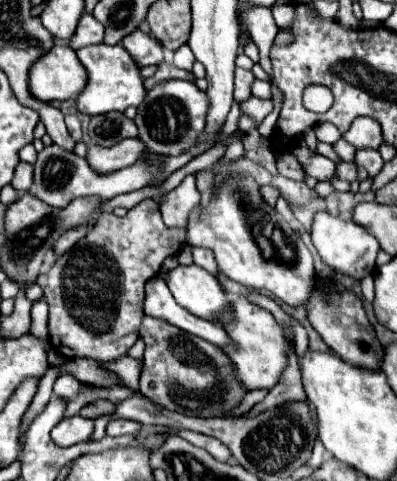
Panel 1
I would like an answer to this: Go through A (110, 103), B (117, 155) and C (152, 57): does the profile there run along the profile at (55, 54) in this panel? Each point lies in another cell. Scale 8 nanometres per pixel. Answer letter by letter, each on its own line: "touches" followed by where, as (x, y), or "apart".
A: touches (84, 70)
B: apart
C: apart

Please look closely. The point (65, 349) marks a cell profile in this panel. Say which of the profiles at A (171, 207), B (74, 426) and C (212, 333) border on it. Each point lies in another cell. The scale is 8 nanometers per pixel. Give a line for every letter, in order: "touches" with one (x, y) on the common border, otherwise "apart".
A: touches (165, 223)
B: apart
C: touches (144, 293)

